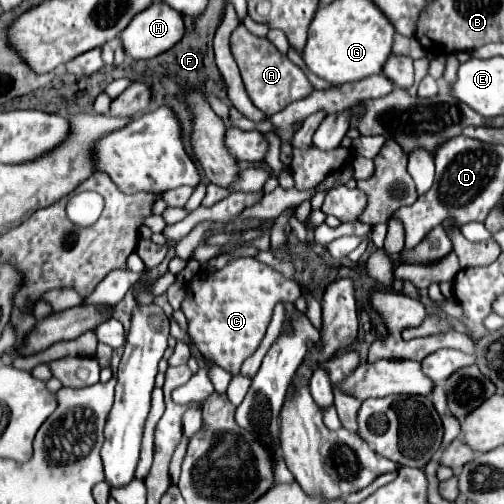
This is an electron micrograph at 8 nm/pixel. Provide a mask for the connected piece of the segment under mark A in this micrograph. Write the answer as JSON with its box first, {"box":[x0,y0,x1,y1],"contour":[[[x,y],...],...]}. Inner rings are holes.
{"box":[230,25,314,117],"contour":[[[238,25],[232,35],[230,35],[230,49],[232,55],[240,67],[248,97],[252,99],[252,103],[264,111],[268,117],[276,113],[276,109],[284,109],[286,105],[308,97],[314,87],[308,81],[306,73],[296,67],[286,55],[282,55],[266,37],[256,37],[252,35],[244,25]]]}

